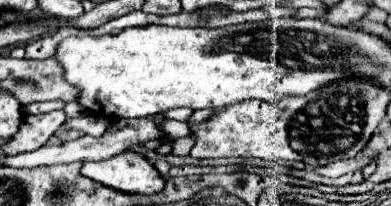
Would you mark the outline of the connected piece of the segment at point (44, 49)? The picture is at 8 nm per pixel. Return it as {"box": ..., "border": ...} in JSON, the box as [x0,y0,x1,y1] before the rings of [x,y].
{"box":[25,28,79,60],"border":[[[61,28],[61,30],[53,32],[53,34],[49,34],[49,38],[37,38],[37,40],[35,40],[35,46],[27,46],[25,58],[33,58],[33,60],[53,58],[57,44],[59,44],[63,38],[67,38],[67,36],[77,36],[77,34],[79,34],[79,30]]]}

